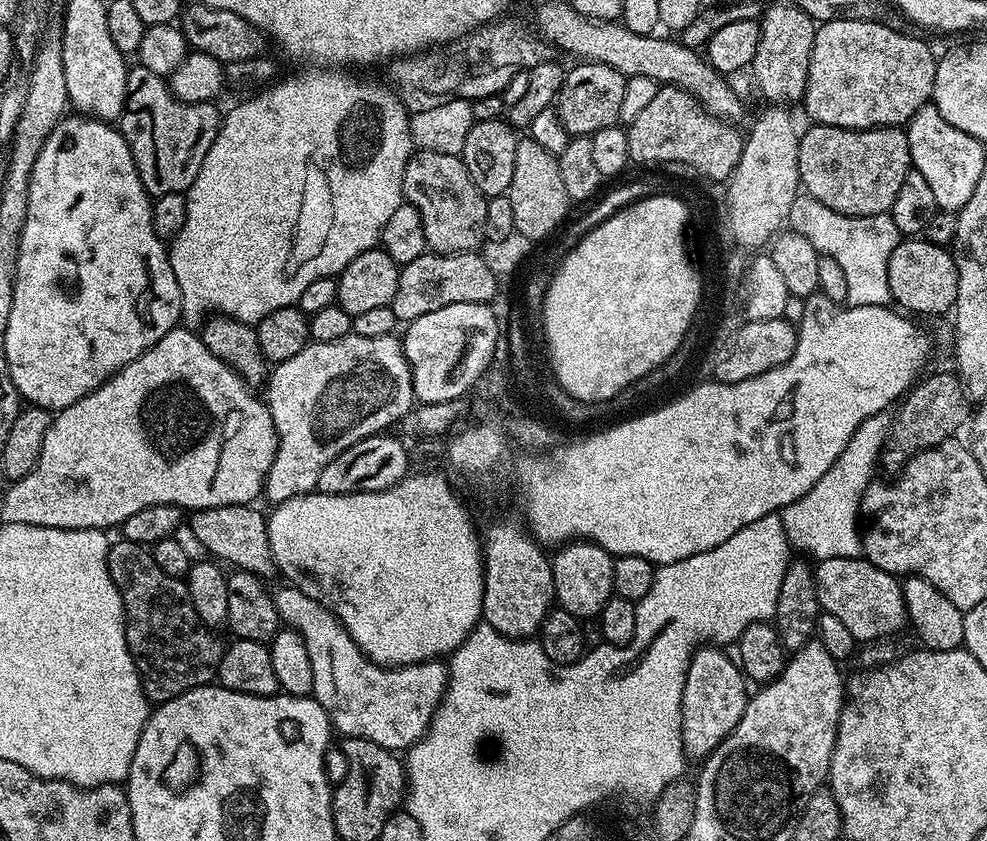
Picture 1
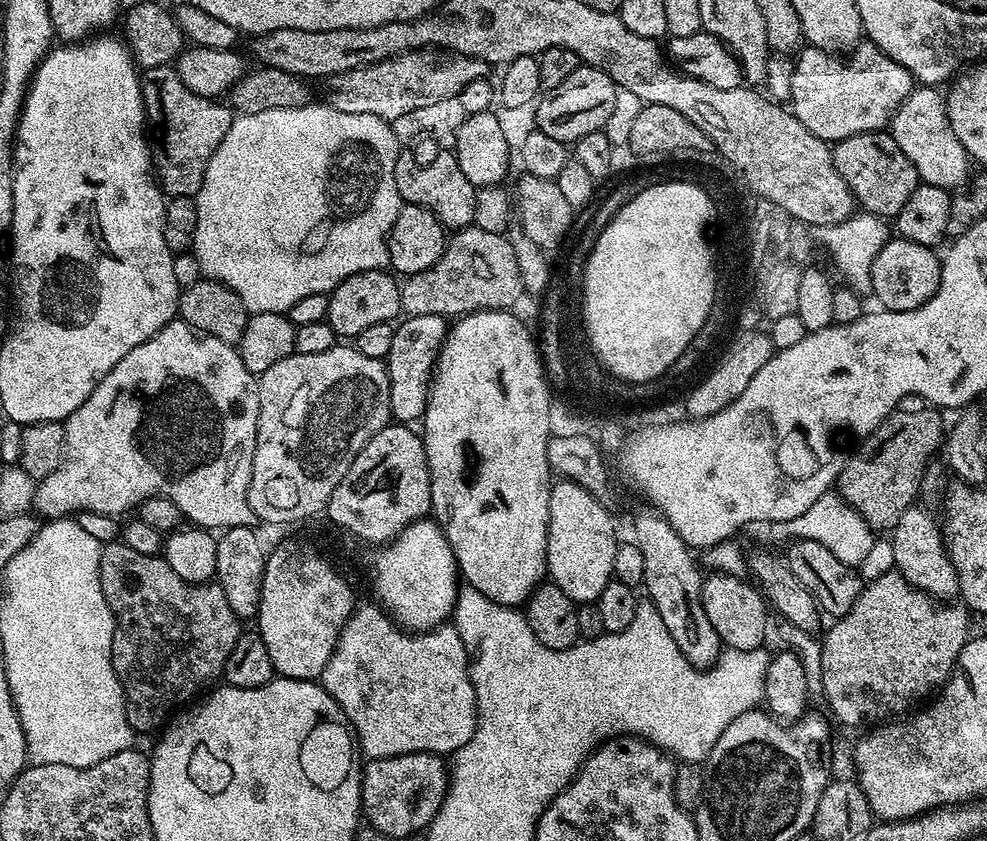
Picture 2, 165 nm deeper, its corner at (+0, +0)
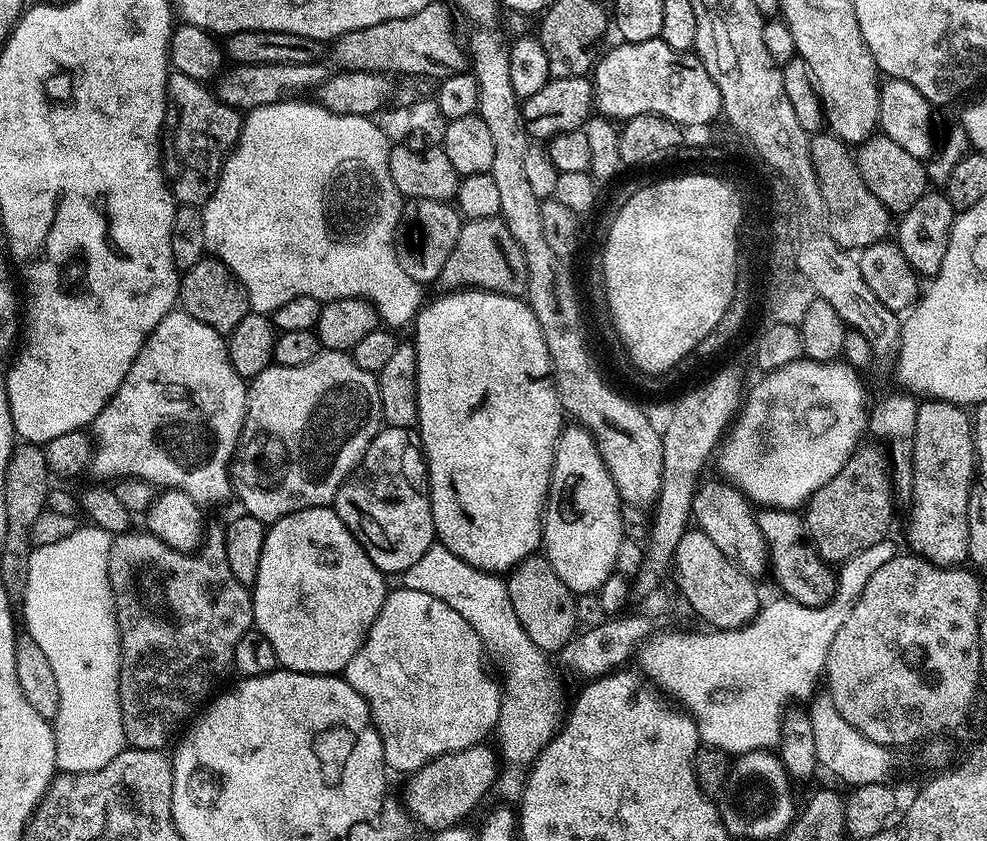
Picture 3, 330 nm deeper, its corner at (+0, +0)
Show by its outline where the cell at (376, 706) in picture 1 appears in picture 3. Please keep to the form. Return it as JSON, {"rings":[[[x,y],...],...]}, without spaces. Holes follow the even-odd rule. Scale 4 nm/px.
{"rings":[[[393,587],[384,599],[382,610],[370,626],[358,654],[350,658],[342,673],[358,694],[368,703],[374,726],[382,738],[384,763],[393,773],[411,774],[426,766],[434,758],[487,741],[493,735],[500,717],[502,684],[484,672],[486,649],[474,626],[450,610],[446,602],[422,594],[422,590]]]}

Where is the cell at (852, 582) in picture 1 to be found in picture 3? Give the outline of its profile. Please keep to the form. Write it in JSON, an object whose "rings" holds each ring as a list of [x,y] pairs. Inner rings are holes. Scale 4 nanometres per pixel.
{"rings":[[[761,507],[756,512],[756,525],[762,532],[762,538],[768,547],[768,564],[770,576],[776,579],[776,584],[781,588],[787,599],[817,608],[836,595],[837,573],[812,547],[807,535],[806,525],[795,511],[787,508]]]}

